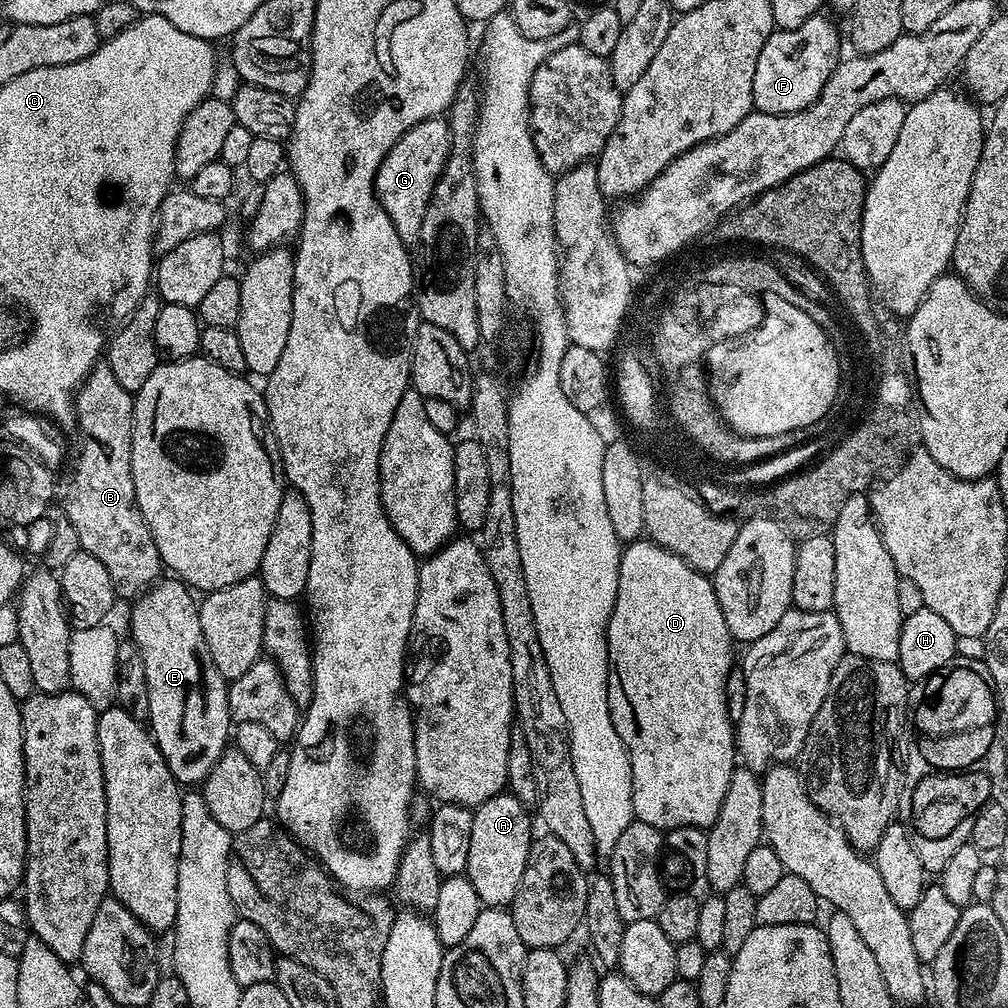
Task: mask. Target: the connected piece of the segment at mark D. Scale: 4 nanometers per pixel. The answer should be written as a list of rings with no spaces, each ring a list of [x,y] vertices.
[[[641,538],[633,540],[621,551],[618,566],[618,594],[614,598],[614,610],[608,623],[608,705],[614,730],[628,751],[632,771],[632,810],[635,819],[661,830],[694,826],[709,829],[722,810],[722,798],[726,798],[726,786],[730,786],[733,770],[738,767],[736,737],[733,717],[728,717],[728,675],[732,672],[732,647],[734,641],[722,618],[722,606],[718,606],[716,591],[705,573],[697,572],[678,554],[658,546],[654,541]]]

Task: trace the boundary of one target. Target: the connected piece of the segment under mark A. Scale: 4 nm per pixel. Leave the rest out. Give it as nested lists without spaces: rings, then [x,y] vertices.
[[[505,790],[486,802],[477,804],[472,814],[470,830],[470,862],[467,878],[478,893],[481,905],[504,908],[511,905],[514,894],[522,882],[526,870],[526,858],[534,839],[529,809],[517,796]]]

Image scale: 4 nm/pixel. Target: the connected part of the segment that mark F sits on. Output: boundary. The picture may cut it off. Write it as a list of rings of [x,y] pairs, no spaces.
[[[824,14],[806,18],[797,28],[773,30],[762,46],[762,54],[758,54],[758,66],[754,66],[753,109],[786,114],[810,106],[822,94],[822,86],[826,86],[841,59],[840,36]]]

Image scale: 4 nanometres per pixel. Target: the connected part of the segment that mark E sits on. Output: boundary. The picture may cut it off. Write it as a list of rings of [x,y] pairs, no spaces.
[[[161,578],[131,605],[130,639],[138,646],[142,662],[146,662],[146,682],[150,690],[150,710],[146,724],[170,774],[181,786],[203,785],[210,770],[230,744],[228,684],[210,658],[202,634],[198,600],[191,595],[195,596],[183,580]]]

